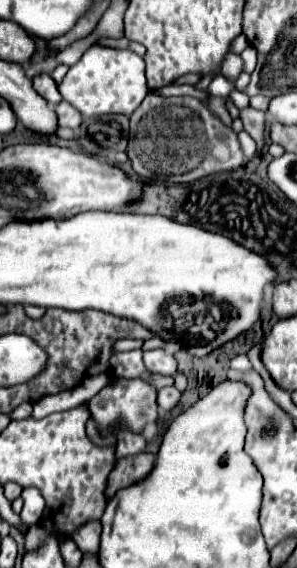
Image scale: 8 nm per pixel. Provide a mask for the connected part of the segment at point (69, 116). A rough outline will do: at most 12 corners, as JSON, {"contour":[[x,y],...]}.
{"contour":[[69,102],[55,106],[59,126],[77,130],[81,112]]}

